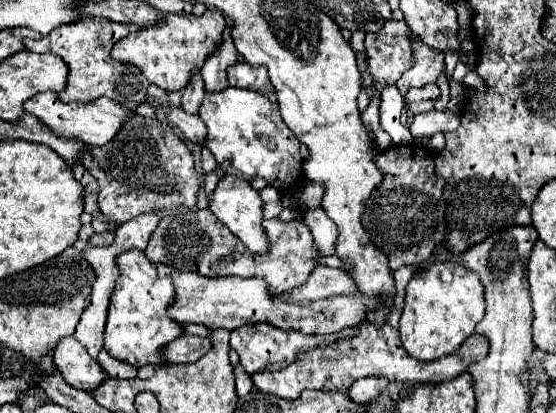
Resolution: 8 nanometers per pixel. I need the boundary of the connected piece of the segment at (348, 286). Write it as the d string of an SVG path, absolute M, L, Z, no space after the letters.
M316 264L312 276L308 276L308 280L302 286L280 294L280 298L284 298L284 302L310 302L332 298L336 294L356 294L356 290L356 284L348 274L344 274L344 270Z

